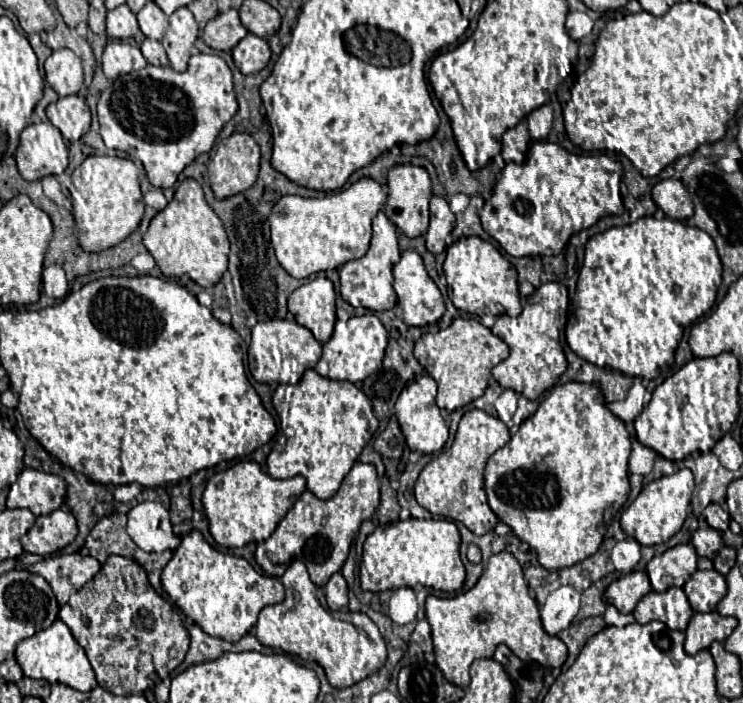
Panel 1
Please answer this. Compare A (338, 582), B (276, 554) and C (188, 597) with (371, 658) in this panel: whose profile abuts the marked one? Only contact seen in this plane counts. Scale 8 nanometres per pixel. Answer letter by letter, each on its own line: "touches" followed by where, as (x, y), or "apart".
A: touches (326, 602)
B: touches (307, 571)
C: touches (271, 604)

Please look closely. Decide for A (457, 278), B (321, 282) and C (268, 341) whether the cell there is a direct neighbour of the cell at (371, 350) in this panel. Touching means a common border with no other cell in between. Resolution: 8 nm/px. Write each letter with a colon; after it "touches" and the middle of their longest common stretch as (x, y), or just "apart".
A: apart
B: touches (332, 333)
C: touches (319, 358)

